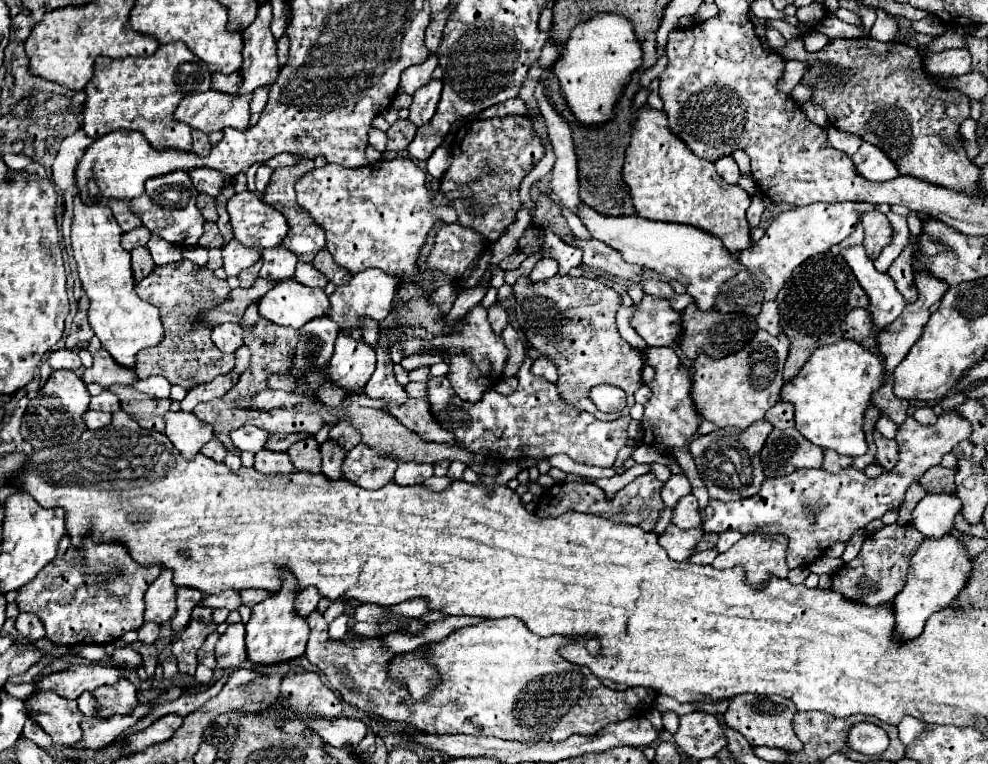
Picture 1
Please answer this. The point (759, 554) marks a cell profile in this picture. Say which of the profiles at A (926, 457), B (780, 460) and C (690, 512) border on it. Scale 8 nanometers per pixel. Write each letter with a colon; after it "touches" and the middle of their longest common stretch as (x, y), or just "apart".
A: touches (776, 535)
B: apart
C: apart

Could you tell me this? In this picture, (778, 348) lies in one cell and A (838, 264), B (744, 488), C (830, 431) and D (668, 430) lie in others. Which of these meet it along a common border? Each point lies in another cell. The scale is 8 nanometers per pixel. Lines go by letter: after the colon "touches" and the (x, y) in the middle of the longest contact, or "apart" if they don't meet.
A: touches (786, 356)
B: touches (738, 428)
C: touches (780, 390)
D: touches (691, 399)

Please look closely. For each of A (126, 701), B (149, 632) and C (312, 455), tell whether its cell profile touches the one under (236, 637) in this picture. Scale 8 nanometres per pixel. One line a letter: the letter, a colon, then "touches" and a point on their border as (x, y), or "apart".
A: apart
B: apart
C: apart

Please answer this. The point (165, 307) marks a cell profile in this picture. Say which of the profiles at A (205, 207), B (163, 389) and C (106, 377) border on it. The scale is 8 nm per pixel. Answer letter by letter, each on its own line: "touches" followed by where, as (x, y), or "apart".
A: apart
B: touches (155, 375)
C: touches (135, 373)

